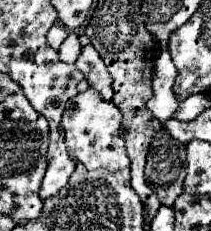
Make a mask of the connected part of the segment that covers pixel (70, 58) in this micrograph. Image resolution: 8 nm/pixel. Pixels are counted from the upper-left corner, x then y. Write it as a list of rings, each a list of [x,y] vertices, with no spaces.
[[[72,31],[72,33],[66,37],[66,41],[62,43],[60,51],[58,51],[58,53],[60,53],[60,61],[64,61],[64,63],[76,63],[80,51],[82,51],[82,45],[80,45],[80,41],[78,41],[78,35]]]

